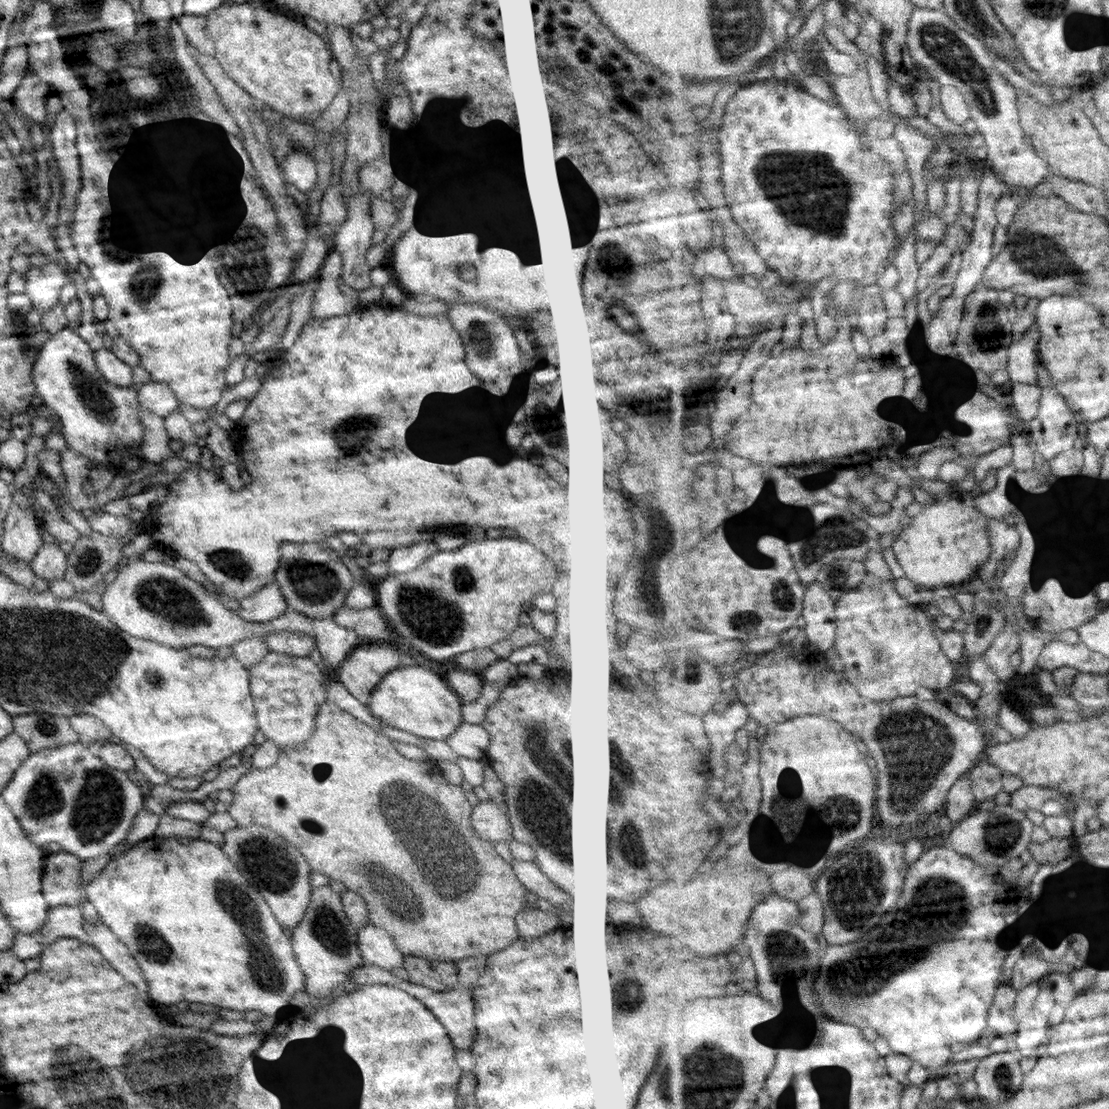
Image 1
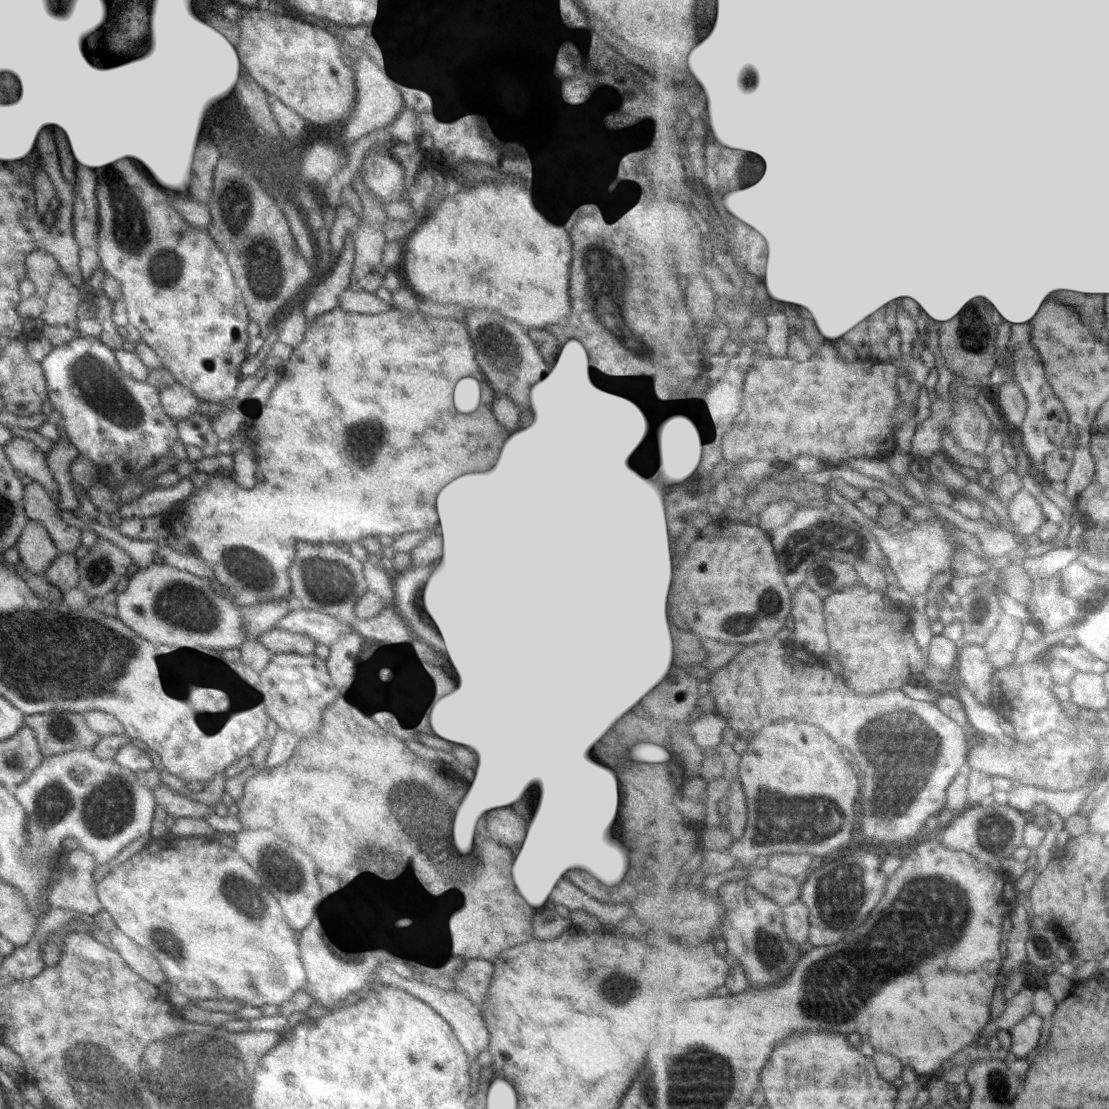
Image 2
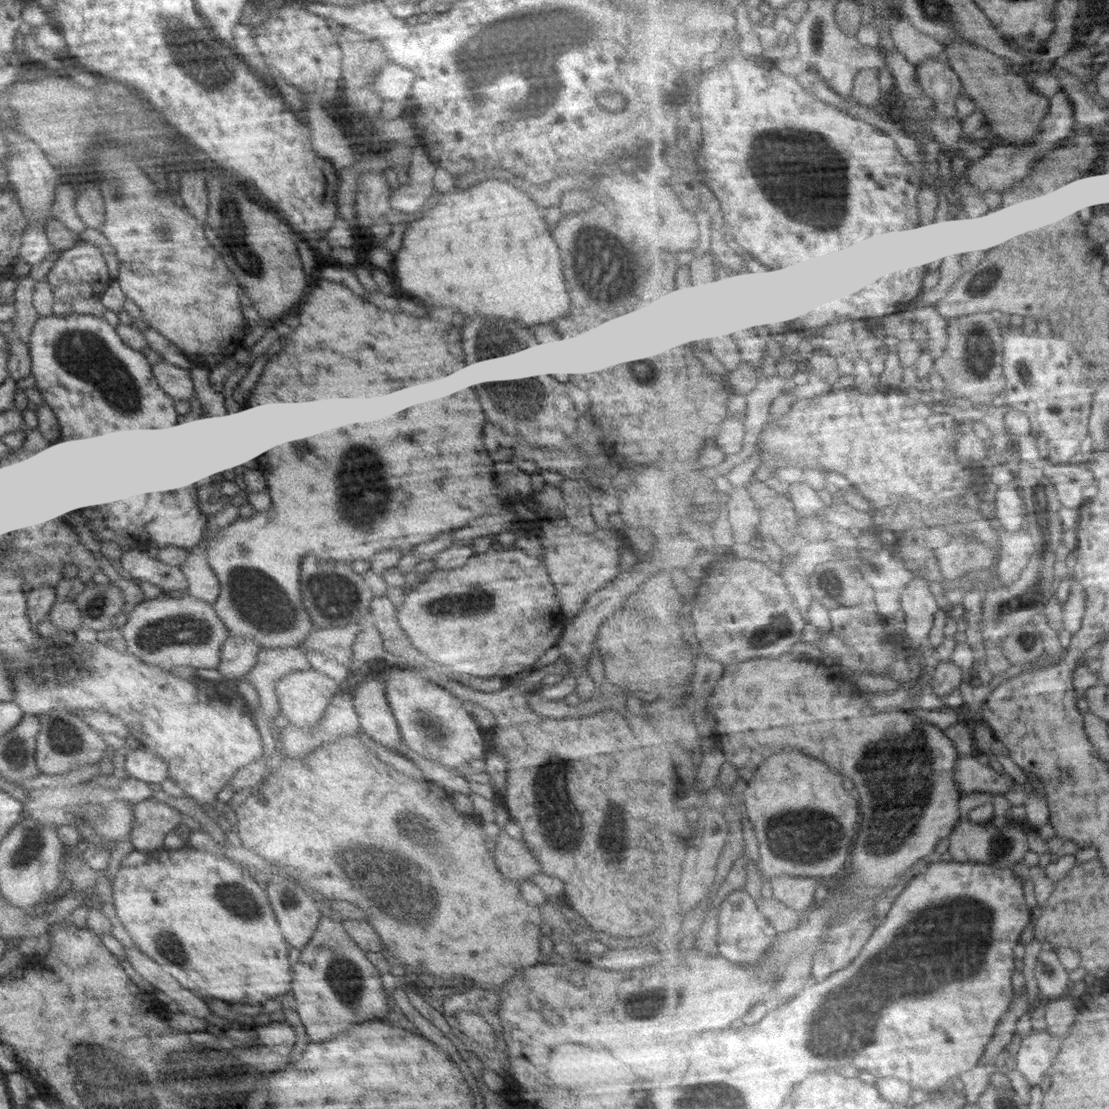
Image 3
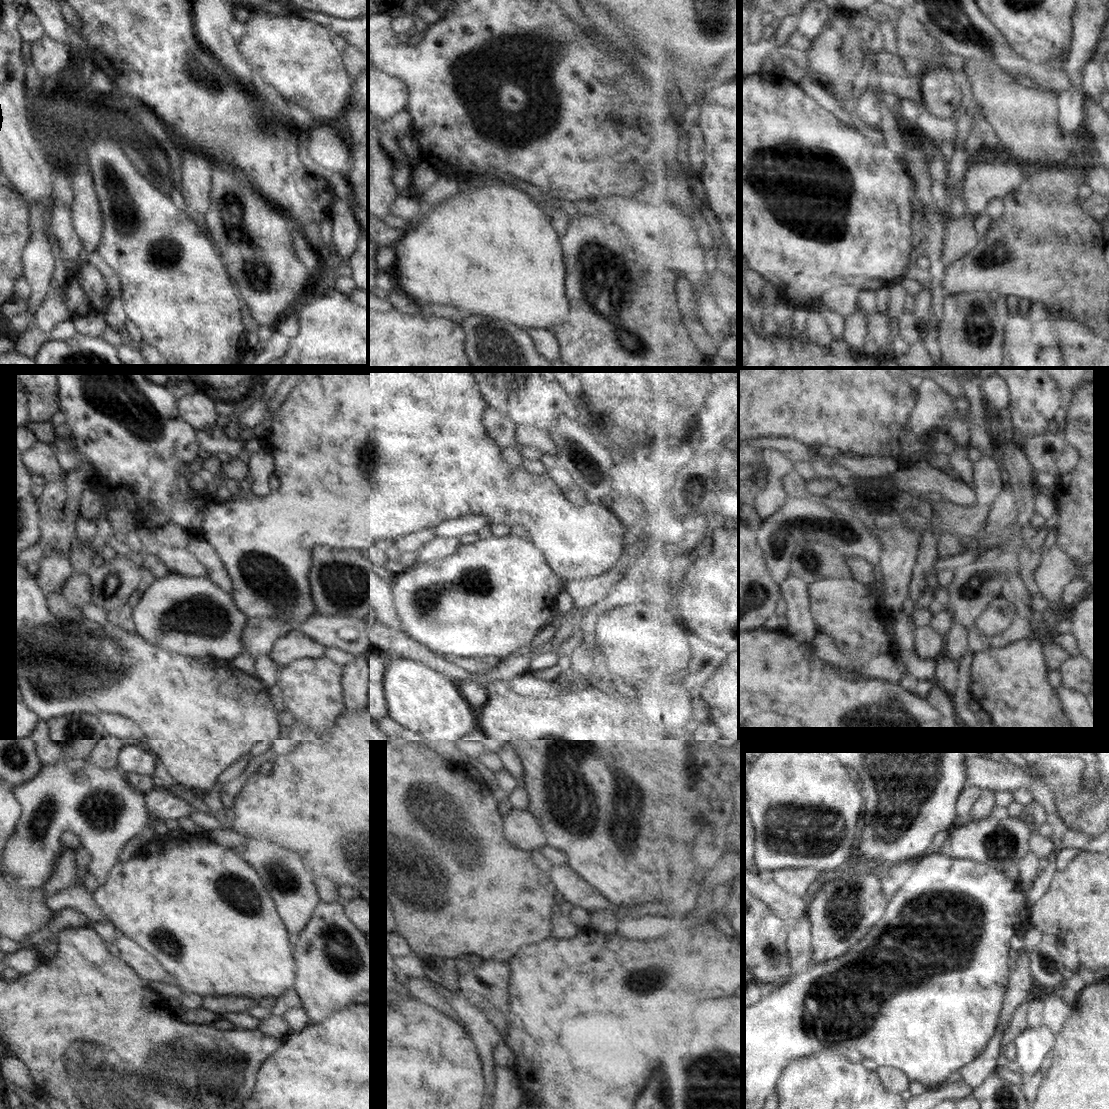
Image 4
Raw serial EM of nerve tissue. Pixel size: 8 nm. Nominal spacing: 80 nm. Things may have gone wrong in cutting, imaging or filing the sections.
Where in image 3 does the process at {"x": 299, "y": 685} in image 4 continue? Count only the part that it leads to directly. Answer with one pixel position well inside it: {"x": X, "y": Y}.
{"x": 302, "y": 696}

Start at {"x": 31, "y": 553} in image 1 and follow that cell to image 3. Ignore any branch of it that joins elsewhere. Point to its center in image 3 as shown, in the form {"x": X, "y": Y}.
{"x": 39, "y": 602}

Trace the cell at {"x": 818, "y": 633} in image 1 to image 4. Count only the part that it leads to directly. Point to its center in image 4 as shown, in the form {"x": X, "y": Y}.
{"x": 796, "y": 591}

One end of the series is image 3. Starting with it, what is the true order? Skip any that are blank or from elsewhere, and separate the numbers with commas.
3, 4, 2, 1

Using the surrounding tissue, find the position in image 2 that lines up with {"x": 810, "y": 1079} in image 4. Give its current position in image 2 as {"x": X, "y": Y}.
{"x": 804, "y": 1066}

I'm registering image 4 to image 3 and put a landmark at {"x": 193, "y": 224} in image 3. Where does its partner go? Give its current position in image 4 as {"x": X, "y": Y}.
{"x": 195, "y": 241}

